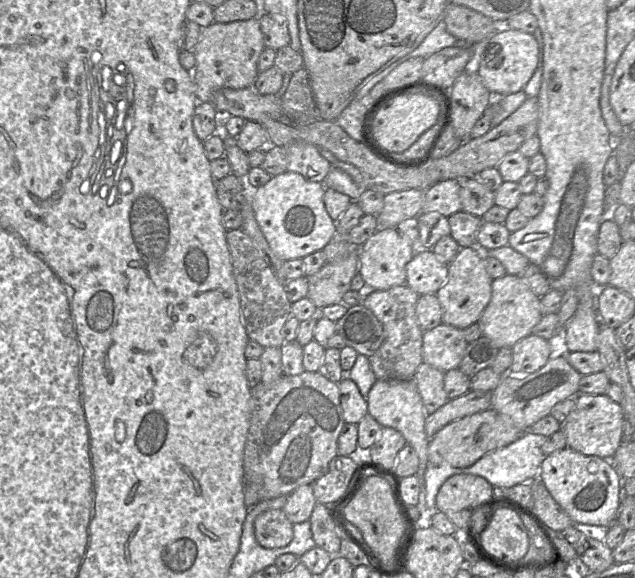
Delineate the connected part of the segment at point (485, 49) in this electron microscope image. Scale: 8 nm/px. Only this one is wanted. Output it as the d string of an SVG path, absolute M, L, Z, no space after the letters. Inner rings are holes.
M507 22L486 41L468 45L474 49L474 63L468 70L475 70L486 88L493 95L508 95L524 89L538 64L539 47L534 35L509 28Z

